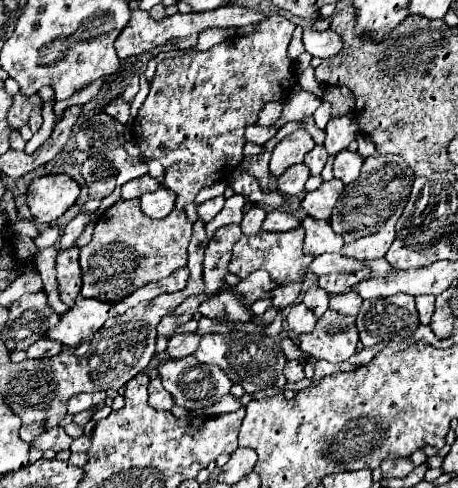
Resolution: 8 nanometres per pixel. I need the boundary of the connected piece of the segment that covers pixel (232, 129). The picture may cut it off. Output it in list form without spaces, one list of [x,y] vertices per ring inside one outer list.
[[[270,16],[256,24],[256,30],[248,36],[232,36],[218,46],[196,52],[184,58],[162,58],[156,74],[150,82],[150,94],[138,110],[132,122],[132,142],[140,148],[142,158],[158,160],[164,164],[162,188],[176,194],[174,210],[184,210],[192,204],[198,192],[214,182],[228,180],[242,160],[244,128],[256,124],[258,112],[266,102],[282,100],[292,86],[292,62],[286,56],[294,24],[284,16]]]

